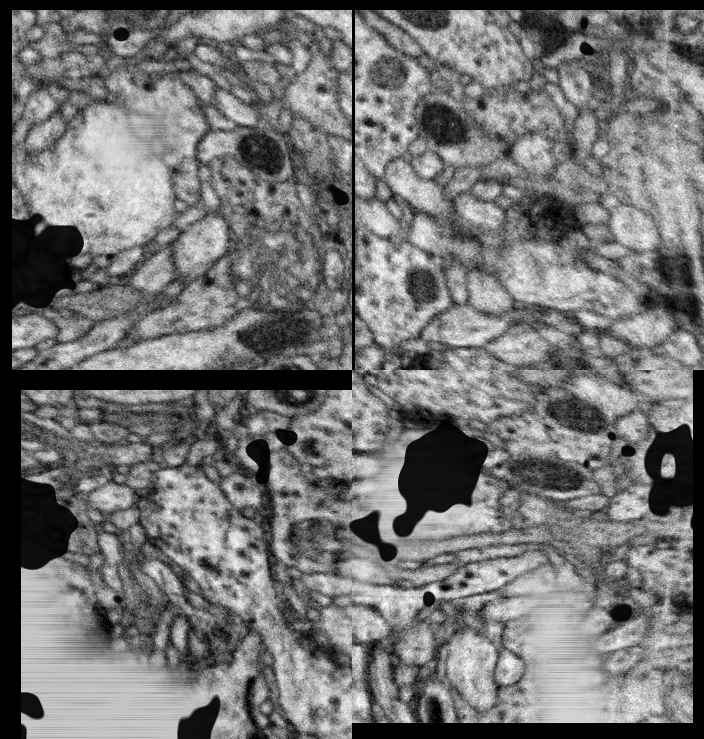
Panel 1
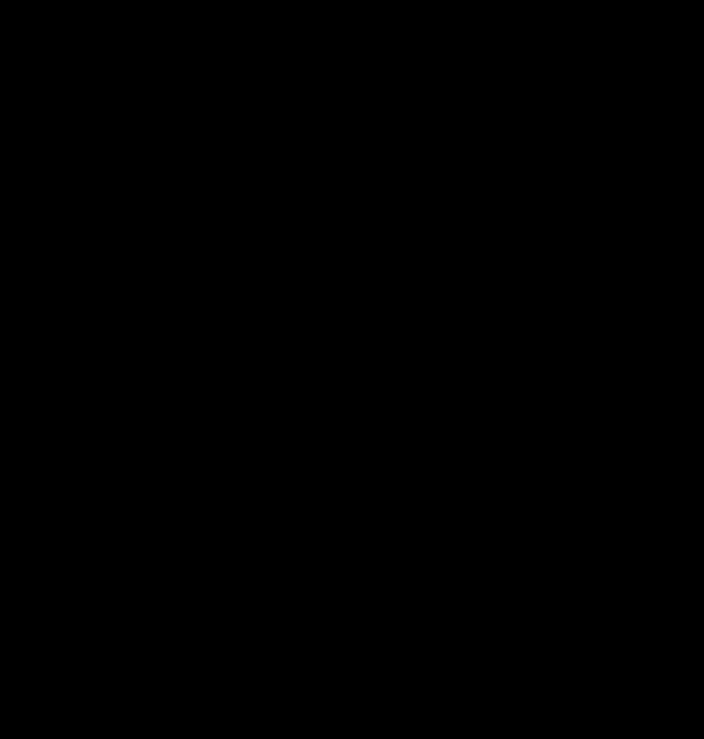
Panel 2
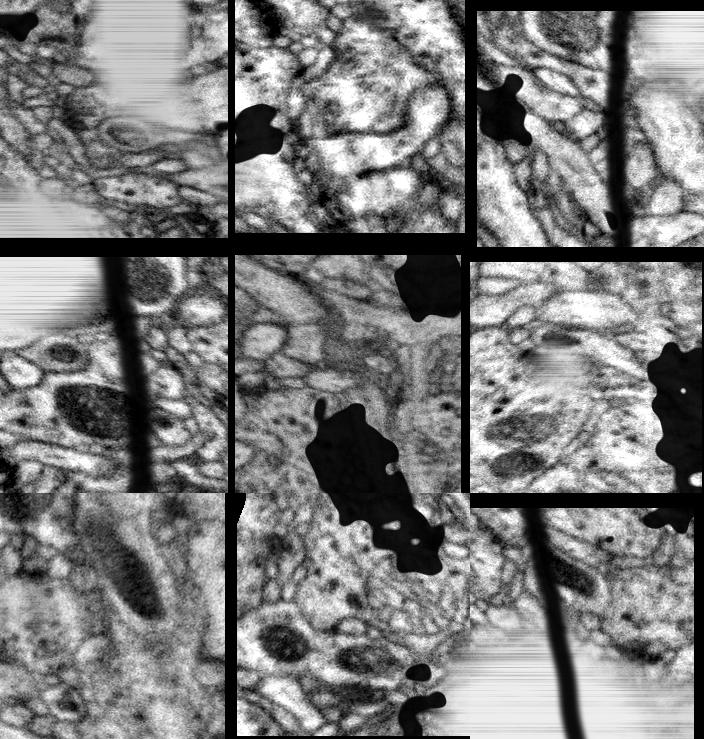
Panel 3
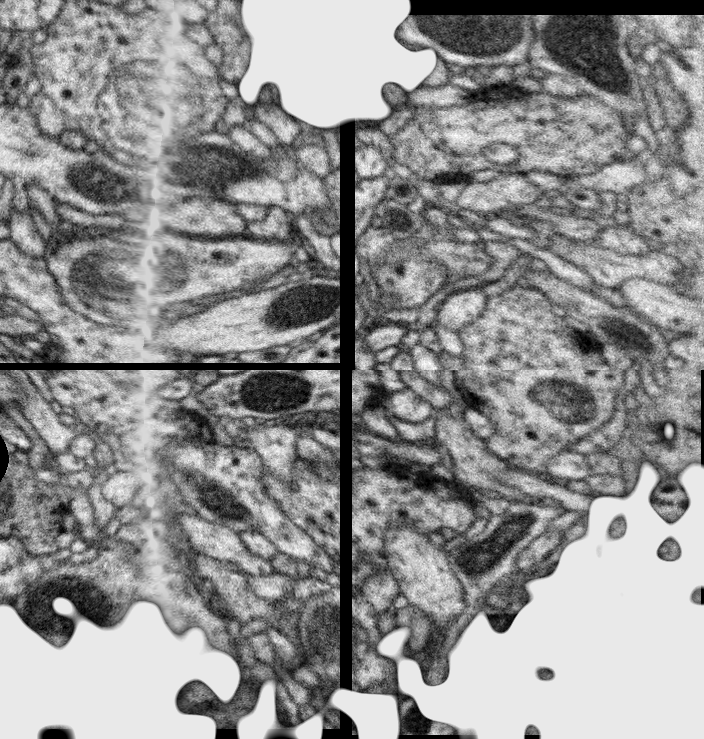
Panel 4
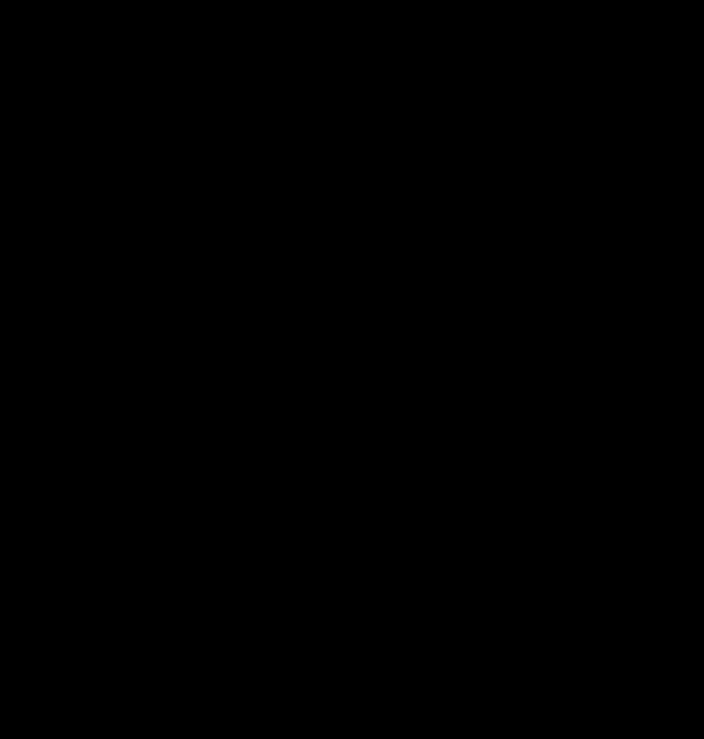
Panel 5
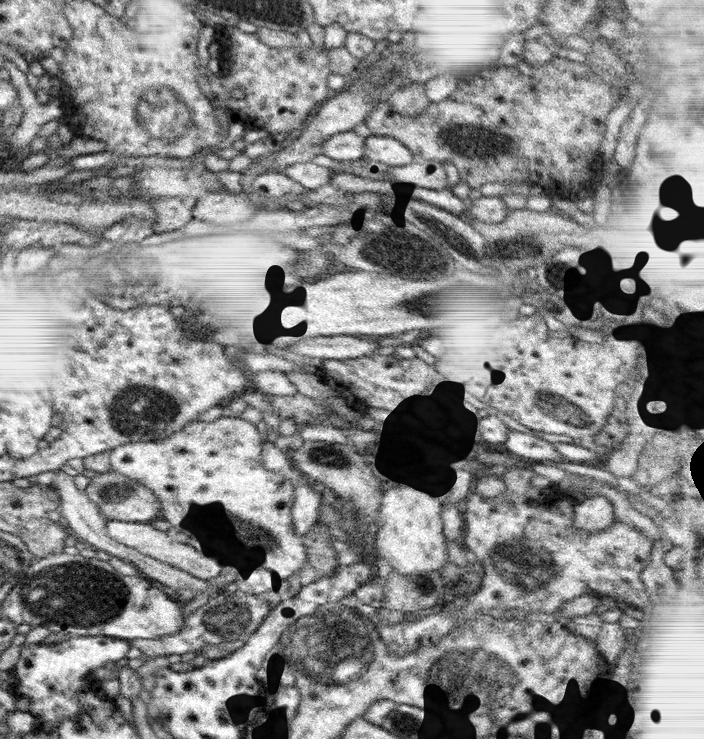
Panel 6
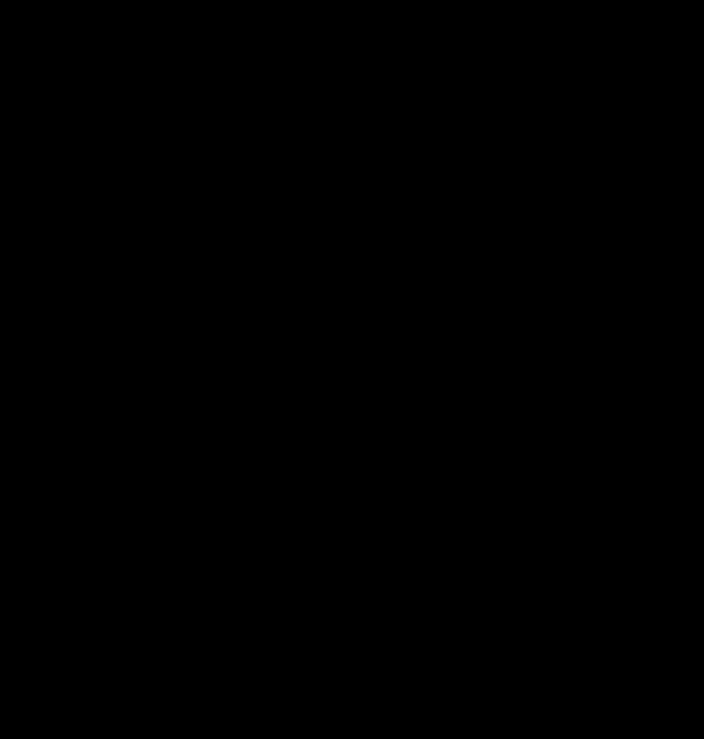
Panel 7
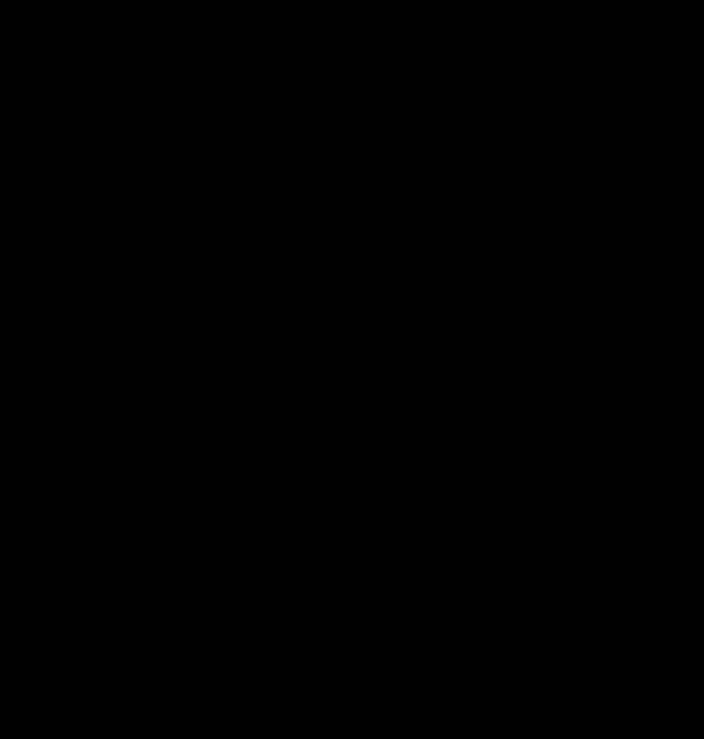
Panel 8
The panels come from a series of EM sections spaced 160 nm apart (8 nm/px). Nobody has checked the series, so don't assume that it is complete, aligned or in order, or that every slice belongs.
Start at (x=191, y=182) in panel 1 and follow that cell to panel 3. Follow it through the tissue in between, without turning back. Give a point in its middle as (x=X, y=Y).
(x=403, y=581)

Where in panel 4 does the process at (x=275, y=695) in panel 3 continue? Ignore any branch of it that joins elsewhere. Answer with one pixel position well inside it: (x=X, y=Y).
(x=21, y=232)

